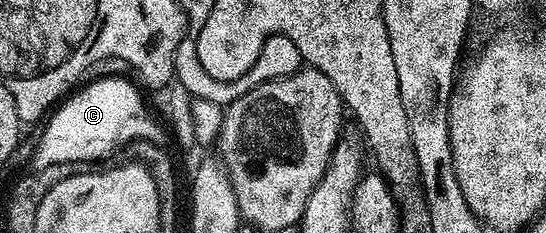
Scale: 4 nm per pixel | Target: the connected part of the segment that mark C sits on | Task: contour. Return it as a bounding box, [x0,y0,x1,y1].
[31,77,168,171]

